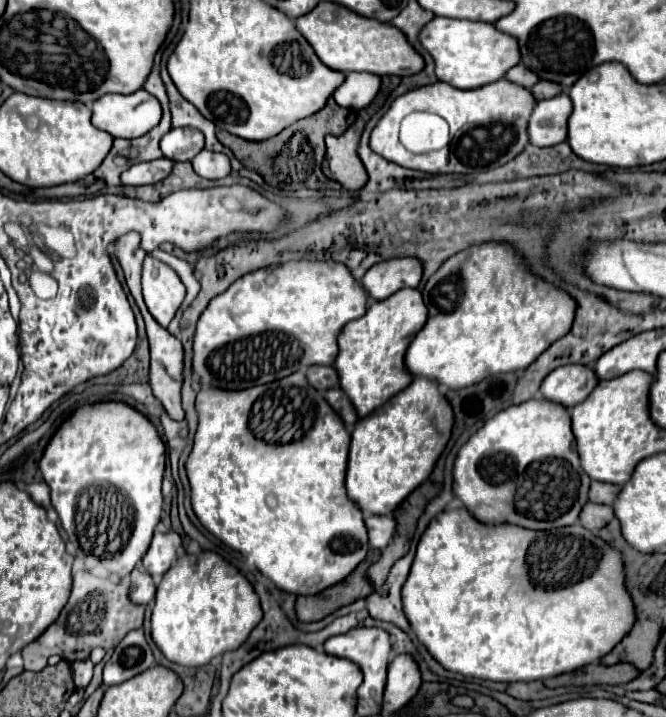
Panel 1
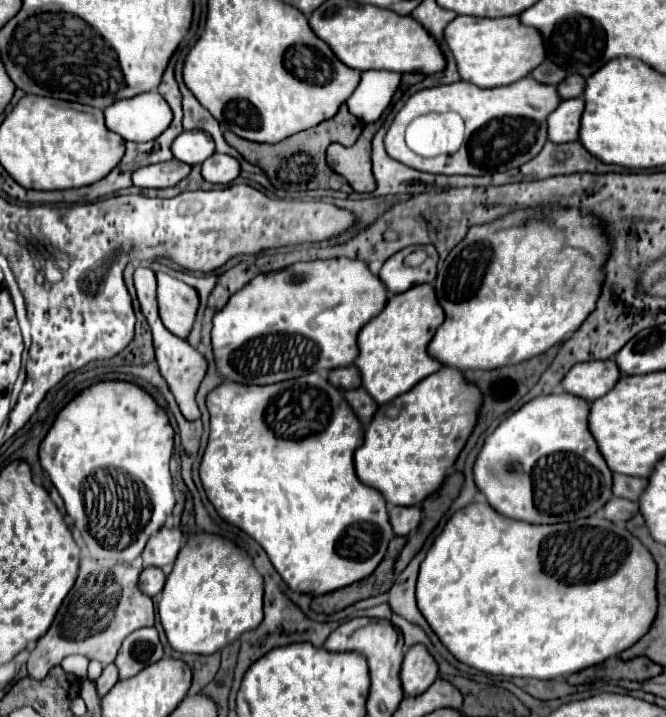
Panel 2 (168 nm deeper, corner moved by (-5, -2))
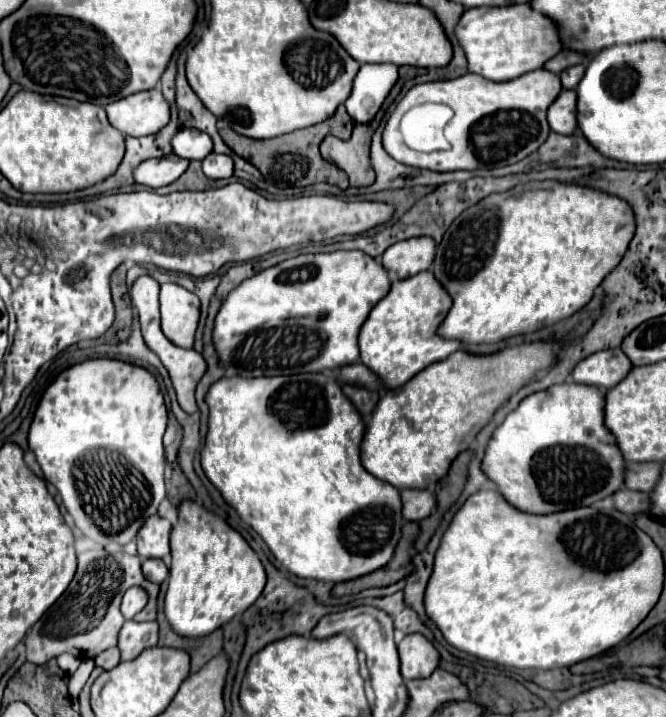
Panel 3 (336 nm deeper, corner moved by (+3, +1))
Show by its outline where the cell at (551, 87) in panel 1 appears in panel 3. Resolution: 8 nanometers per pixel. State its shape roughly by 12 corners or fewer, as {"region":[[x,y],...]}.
{"region":[[571,66],[561,72],[563,88],[577,88],[585,66]]}

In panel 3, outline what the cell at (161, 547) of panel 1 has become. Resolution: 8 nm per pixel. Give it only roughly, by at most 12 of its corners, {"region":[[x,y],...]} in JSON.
{"region":[[149,516],[137,532],[141,558],[169,560],[171,522]]}

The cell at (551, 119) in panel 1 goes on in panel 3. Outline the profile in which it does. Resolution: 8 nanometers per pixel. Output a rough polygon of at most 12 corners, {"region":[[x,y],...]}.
{"region":[[563,90],[547,112],[553,132],[577,130],[577,92]]}

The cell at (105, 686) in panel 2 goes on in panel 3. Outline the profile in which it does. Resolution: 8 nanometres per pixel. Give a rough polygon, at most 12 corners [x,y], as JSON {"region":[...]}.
{"region":[[107,648],[95,658],[105,670],[121,662],[119,648]]}

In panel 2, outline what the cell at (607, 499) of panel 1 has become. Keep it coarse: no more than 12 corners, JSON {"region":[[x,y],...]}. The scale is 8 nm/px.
{"region":[[613,475],[613,497],[637,501],[647,479]]}

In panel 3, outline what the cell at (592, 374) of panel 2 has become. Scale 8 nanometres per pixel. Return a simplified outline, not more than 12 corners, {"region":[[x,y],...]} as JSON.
{"region":[[621,348],[595,352],[575,366],[571,380],[607,390],[633,364]]}

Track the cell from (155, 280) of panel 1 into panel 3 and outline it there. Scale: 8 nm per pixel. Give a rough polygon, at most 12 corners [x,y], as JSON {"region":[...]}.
{"region":[[161,284],[163,334],[193,348],[199,298],[177,284]]}

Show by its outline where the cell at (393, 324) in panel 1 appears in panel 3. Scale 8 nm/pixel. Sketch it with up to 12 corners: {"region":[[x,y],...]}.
{"region":[[433,272],[395,280],[359,334],[399,388],[461,348],[437,334],[451,296]]}

